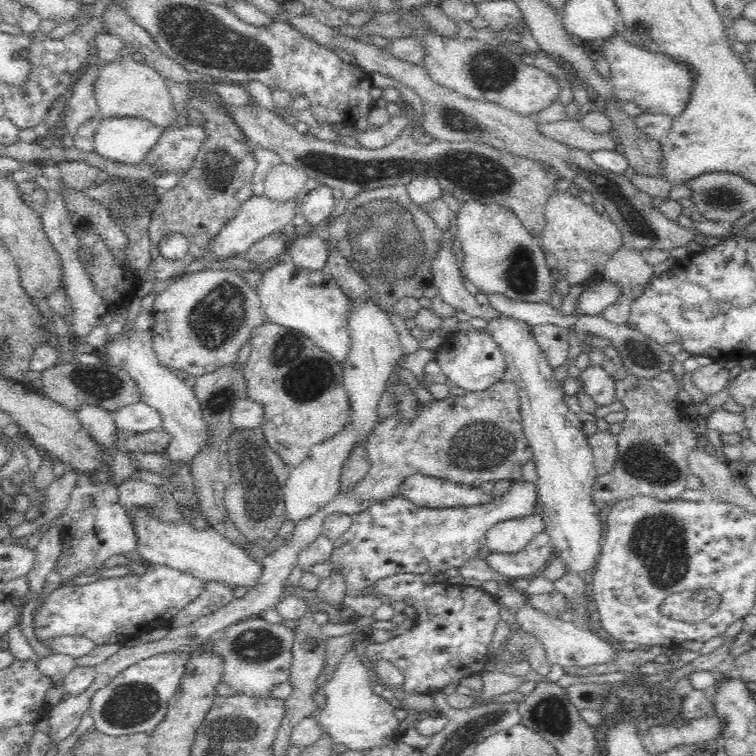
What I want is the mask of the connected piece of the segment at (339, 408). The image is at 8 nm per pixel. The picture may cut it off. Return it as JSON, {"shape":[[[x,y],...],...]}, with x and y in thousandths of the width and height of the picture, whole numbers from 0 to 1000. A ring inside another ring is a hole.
{"shape":[[[349,427],[337,434],[331,451],[332,466],[320,489],[327,525],[343,532],[349,541],[345,566],[356,590],[382,619],[394,616],[418,589],[447,574],[462,556],[463,533],[454,505],[454,483],[399,439],[362,427]]]}

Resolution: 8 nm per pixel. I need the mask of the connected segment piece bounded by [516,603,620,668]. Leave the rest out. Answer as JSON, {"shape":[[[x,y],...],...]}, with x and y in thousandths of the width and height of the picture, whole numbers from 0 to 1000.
{"shape":[[[700,798],[690,804],[692,807],[688,807],[688,811],[683,815],[683,821],[690,835],[702,837],[720,853],[722,872],[728,880],[738,878],[745,884],[754,881],[775,884],[806,878],[816,873],[819,857],[792,844],[788,839],[761,828],[753,819],[743,820],[728,816],[706,806]]]}

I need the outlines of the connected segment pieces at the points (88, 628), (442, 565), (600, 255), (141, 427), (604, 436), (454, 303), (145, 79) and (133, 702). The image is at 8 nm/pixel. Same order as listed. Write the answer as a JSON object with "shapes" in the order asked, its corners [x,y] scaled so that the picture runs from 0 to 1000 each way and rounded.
{"shapes":[[[[194,747],[190,759],[131,766],[112,775],[71,780],[45,811],[48,845],[61,849],[87,841],[108,841],[130,853],[164,852],[221,828],[270,783],[271,771],[257,761],[220,747]]],[[[685,636],[676,642],[669,652],[648,665],[619,671],[554,671],[538,659],[524,656],[495,665],[487,675],[464,683],[464,694],[458,704],[442,717],[435,738],[439,751],[447,750],[456,763],[459,784],[466,791],[481,788],[483,778],[493,775],[500,767],[517,761],[544,758],[567,765],[570,761],[590,758],[597,751],[608,753],[619,741],[632,737],[635,725],[642,721],[642,709],[648,697],[675,685],[690,685],[706,677],[712,661],[709,642],[700,636]]],[[[745,251],[733,253],[721,270],[721,298],[716,311],[720,332],[735,341],[735,360],[743,362],[754,378],[772,376],[783,365],[796,361],[802,347],[812,340],[824,319],[815,295],[800,282],[791,282],[783,271]]],[[[188,529],[157,540],[149,549],[153,566],[159,571],[188,574],[213,565],[212,546]]],[[[798,565],[784,575],[776,577],[776,581],[783,593],[784,615],[790,630],[804,627],[812,619],[816,604],[816,575]]],[[[583,320],[583,331],[571,344],[569,354],[571,362],[569,376],[579,381],[581,393],[601,410],[616,413],[624,419],[640,421],[644,425],[663,419],[664,415],[657,410],[638,406],[616,384],[607,349],[607,333],[603,324],[593,327]]],[[[168,73],[143,81],[128,93],[123,115],[131,152],[136,157],[190,156],[213,171],[230,169],[237,160],[217,102],[192,82],[176,79]]],[[[237,862],[209,865],[167,882],[122,921],[123,966],[146,975],[201,970],[220,950],[225,925],[237,915],[247,874]]]]}

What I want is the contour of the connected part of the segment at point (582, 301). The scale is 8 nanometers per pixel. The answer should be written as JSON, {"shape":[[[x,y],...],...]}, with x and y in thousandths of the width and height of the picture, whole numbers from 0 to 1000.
{"shape":[[[796,372],[783,381],[772,382],[765,394],[763,407],[767,407],[771,415],[794,417],[798,410],[817,397],[820,386],[823,380],[817,380],[817,374]]]}

